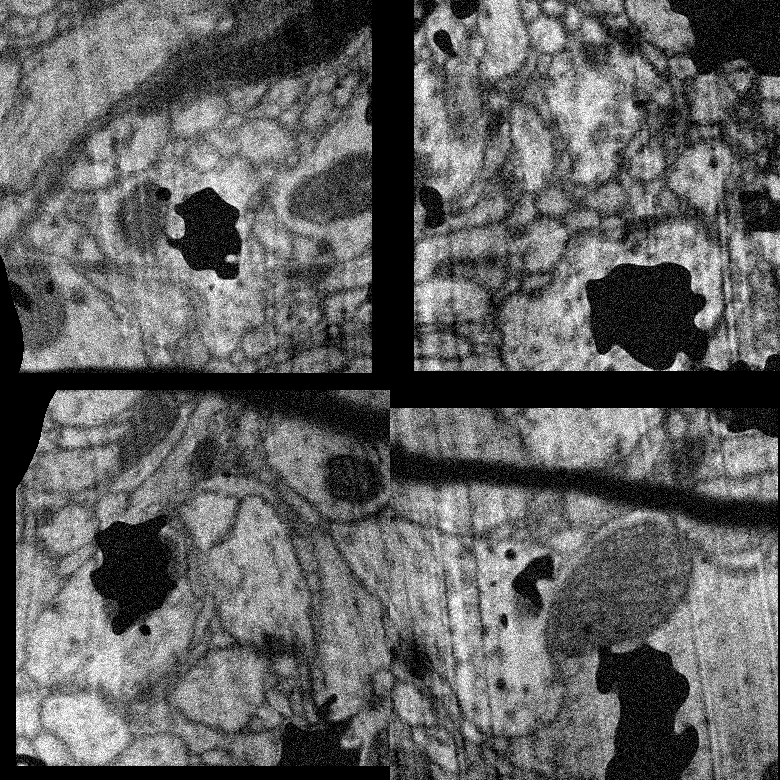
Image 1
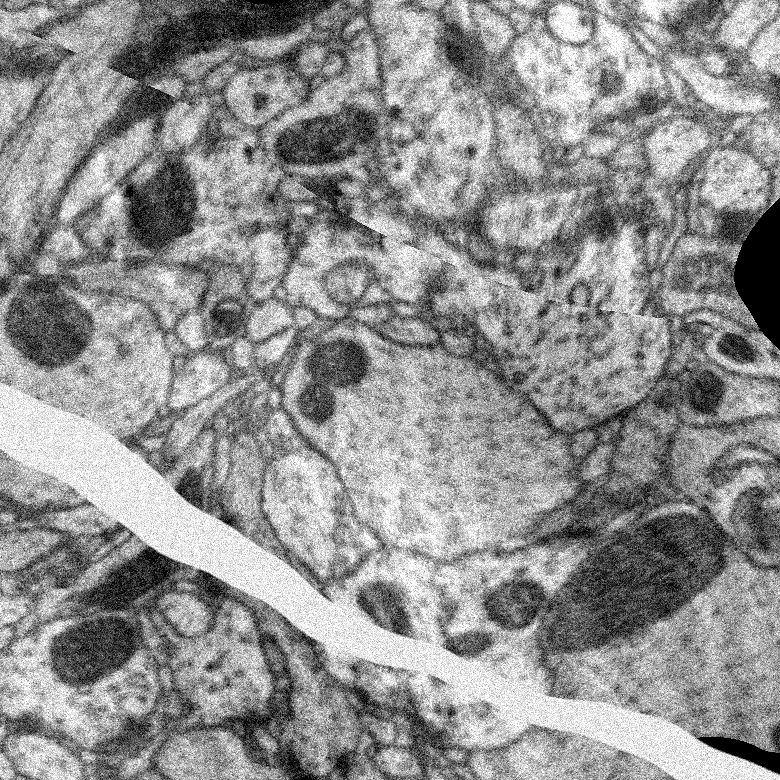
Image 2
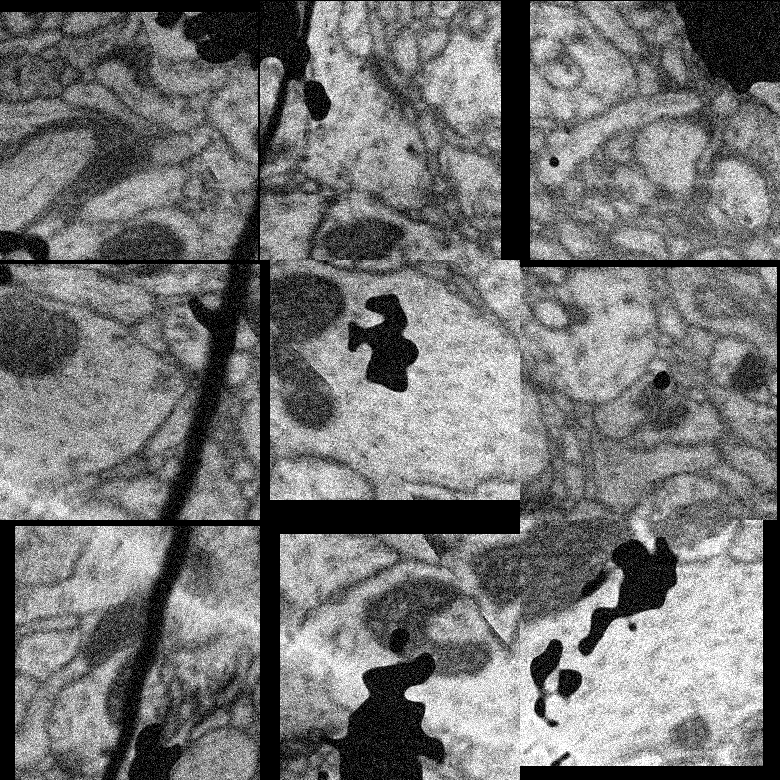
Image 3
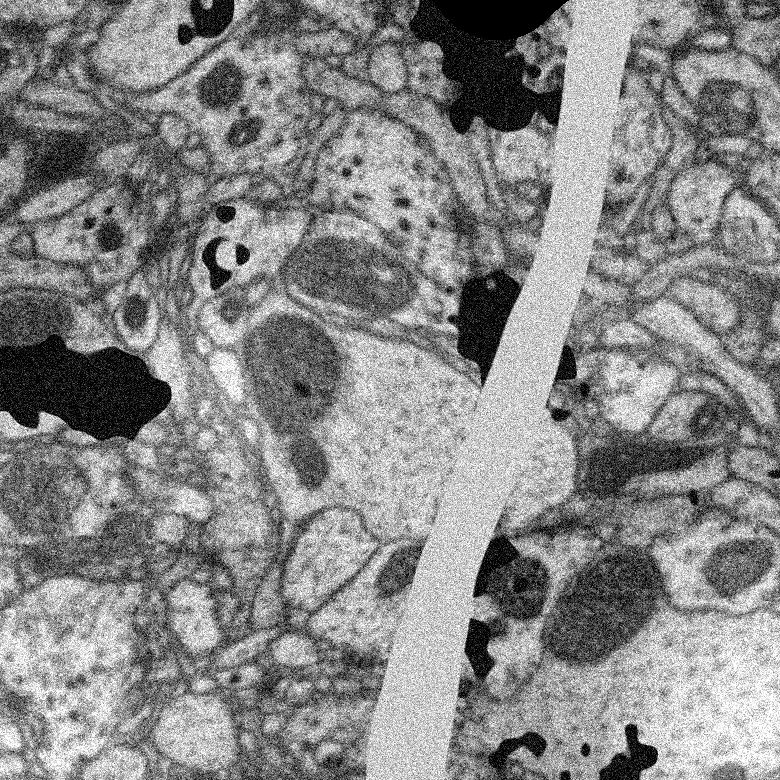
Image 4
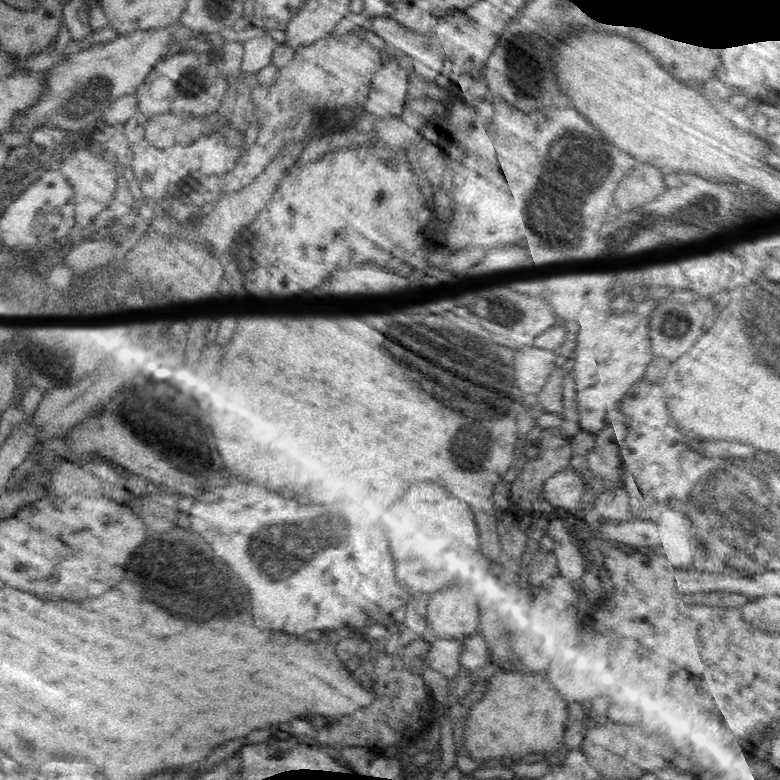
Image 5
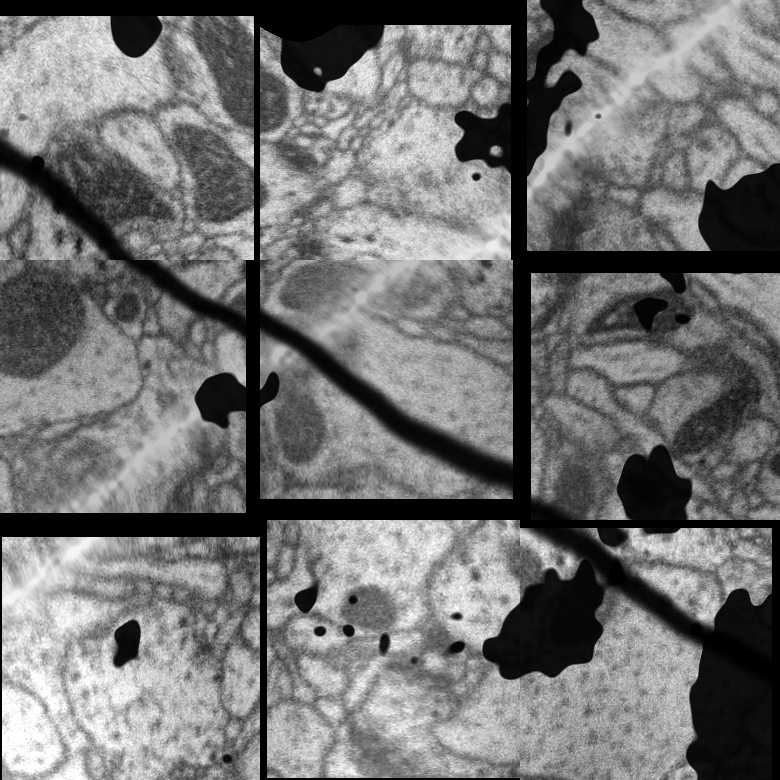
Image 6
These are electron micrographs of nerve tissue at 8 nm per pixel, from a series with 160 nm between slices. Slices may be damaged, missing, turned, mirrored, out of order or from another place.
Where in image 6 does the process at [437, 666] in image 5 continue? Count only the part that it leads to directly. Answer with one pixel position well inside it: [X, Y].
[330, 684]

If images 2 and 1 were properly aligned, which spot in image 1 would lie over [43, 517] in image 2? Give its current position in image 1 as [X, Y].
[85, 435]

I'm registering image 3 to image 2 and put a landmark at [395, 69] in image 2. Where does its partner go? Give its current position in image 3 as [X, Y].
[336, 93]

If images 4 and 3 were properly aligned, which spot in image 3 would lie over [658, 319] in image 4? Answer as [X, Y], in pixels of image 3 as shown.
[615, 285]

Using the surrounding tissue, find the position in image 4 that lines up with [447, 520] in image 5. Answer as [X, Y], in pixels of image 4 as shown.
[320, 551]

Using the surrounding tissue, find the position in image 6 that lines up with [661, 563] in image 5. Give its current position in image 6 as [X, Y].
[155, 606]

